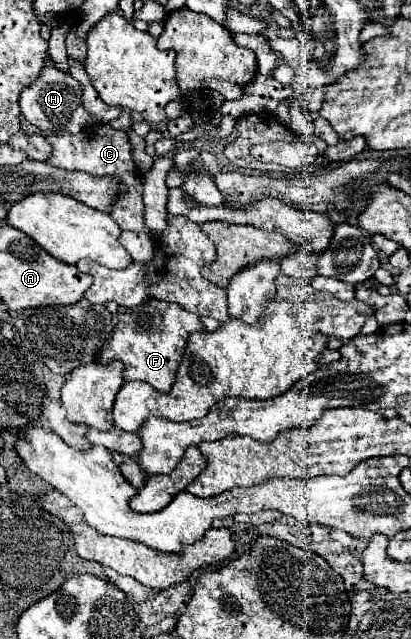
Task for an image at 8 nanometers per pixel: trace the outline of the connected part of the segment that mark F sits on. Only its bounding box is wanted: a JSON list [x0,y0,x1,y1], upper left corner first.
[99,300,205,394]

